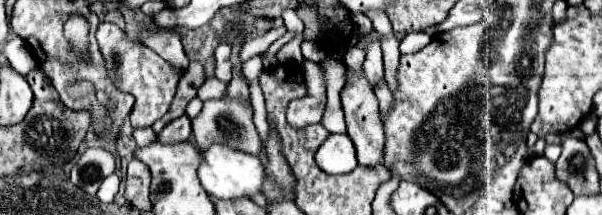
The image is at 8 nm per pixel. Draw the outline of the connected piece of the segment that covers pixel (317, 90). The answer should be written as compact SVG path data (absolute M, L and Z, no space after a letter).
M304 60L304 78L308 84L308 94L304 98L296 98L288 104L288 124L292 128L304 128L310 124L318 124L326 106L326 80L320 64Z

